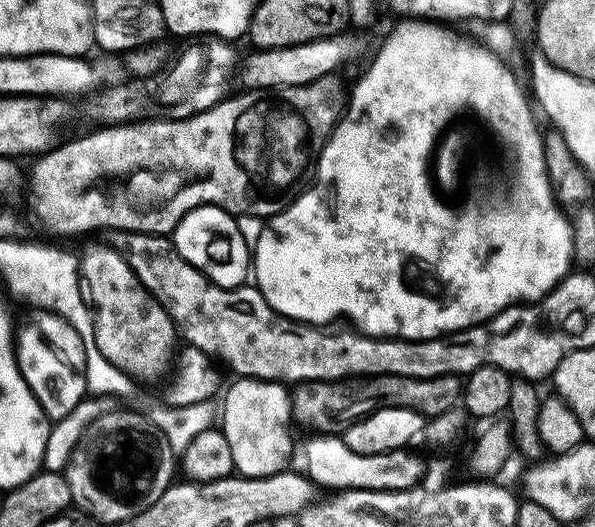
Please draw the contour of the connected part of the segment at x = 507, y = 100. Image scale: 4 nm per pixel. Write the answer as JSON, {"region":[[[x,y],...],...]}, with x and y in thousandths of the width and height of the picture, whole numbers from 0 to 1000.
{"region":[[[689,34],[681,42],[669,42],[662,53],[662,65],[650,72],[649,83],[629,106],[629,116],[615,129],[615,139],[603,148],[585,175],[585,195],[568,230],[561,237],[548,275],[541,279],[531,306],[531,334],[534,343],[521,359],[503,362],[494,378],[482,387],[474,402],[466,402],[462,410],[452,412],[440,427],[440,442],[424,465],[424,524],[430,533],[430,545],[439,550],[440,562],[457,581],[461,592],[481,600],[486,607],[503,607],[506,615],[524,615],[529,619],[555,619],[560,607],[568,607],[576,600],[582,607],[590,607],[593,620],[600,628],[618,638],[640,638],[644,641],[667,641],[671,645],[724,645],[734,638],[746,638],[758,630],[770,630],[776,622],[795,622],[800,615],[815,615],[834,596],[840,596],[850,584],[862,584],[879,573],[903,573],[919,562],[945,529],[960,514],[966,499],[965,490],[965,436],[958,431],[958,421],[951,414],[951,404],[934,398],[934,374],[929,357],[924,353],[924,340],[918,328],[918,302],[914,300],[914,277],[911,275],[914,254],[904,249],[904,235],[897,230],[897,216],[891,209],[892,192],[886,173],[864,146],[861,131],[850,123],[852,116],[832,106],[829,99],[810,89],[802,80],[788,74],[775,76],[770,68],[756,68],[755,61],[726,42],[711,42],[703,34]]]}

